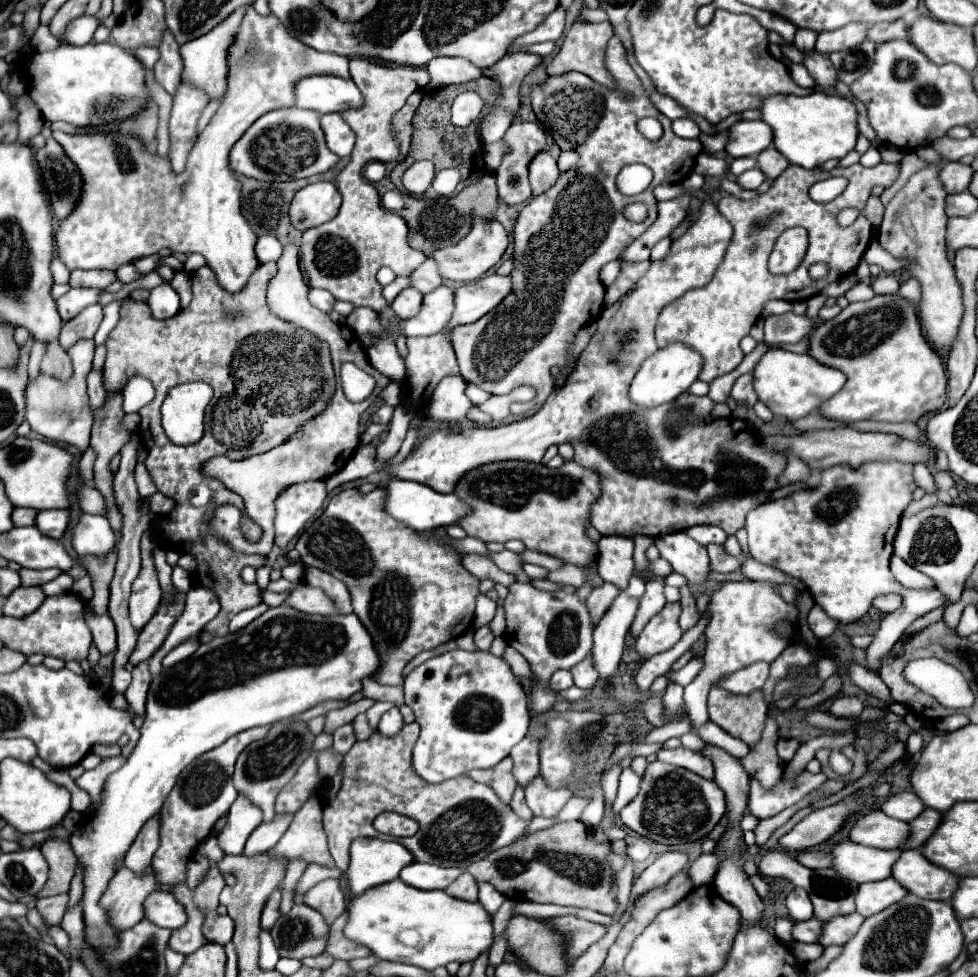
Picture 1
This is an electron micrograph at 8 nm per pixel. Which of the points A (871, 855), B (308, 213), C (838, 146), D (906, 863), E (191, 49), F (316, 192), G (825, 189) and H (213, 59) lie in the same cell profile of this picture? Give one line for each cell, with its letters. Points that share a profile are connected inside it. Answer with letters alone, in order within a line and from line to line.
A
B F
C
D
E H
G

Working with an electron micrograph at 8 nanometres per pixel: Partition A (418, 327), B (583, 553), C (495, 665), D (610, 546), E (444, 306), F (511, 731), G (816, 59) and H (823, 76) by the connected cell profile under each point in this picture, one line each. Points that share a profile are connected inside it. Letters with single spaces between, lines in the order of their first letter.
A E
B
C F
D
G H

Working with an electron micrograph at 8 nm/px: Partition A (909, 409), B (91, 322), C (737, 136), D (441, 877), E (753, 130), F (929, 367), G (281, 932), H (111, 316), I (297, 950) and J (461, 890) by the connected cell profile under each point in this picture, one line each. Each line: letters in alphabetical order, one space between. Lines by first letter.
A F
B
C E
D
G I
H
J

